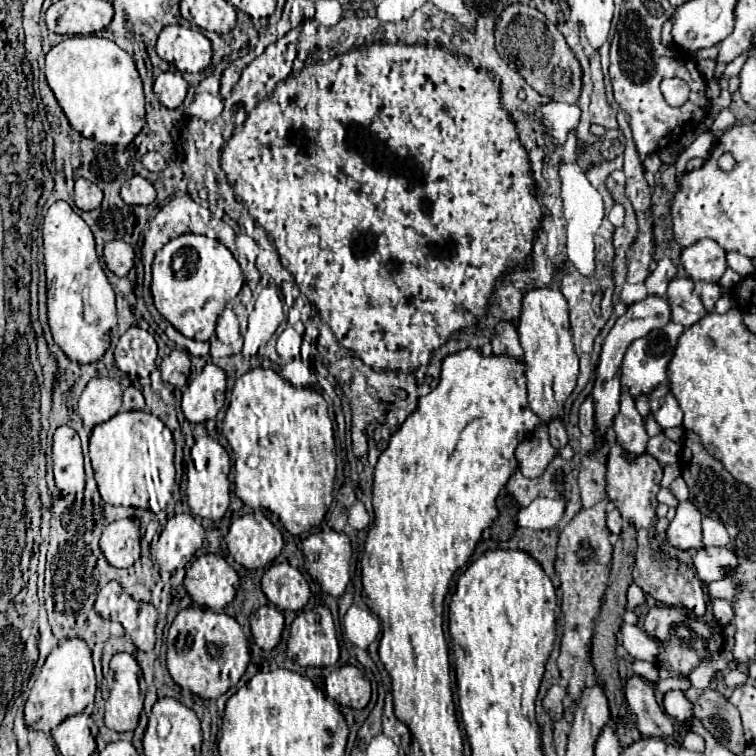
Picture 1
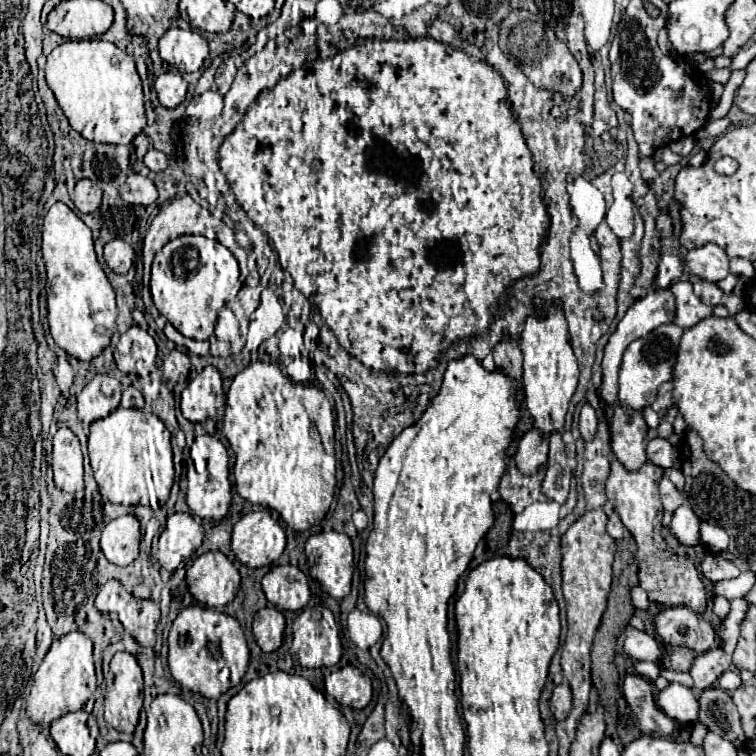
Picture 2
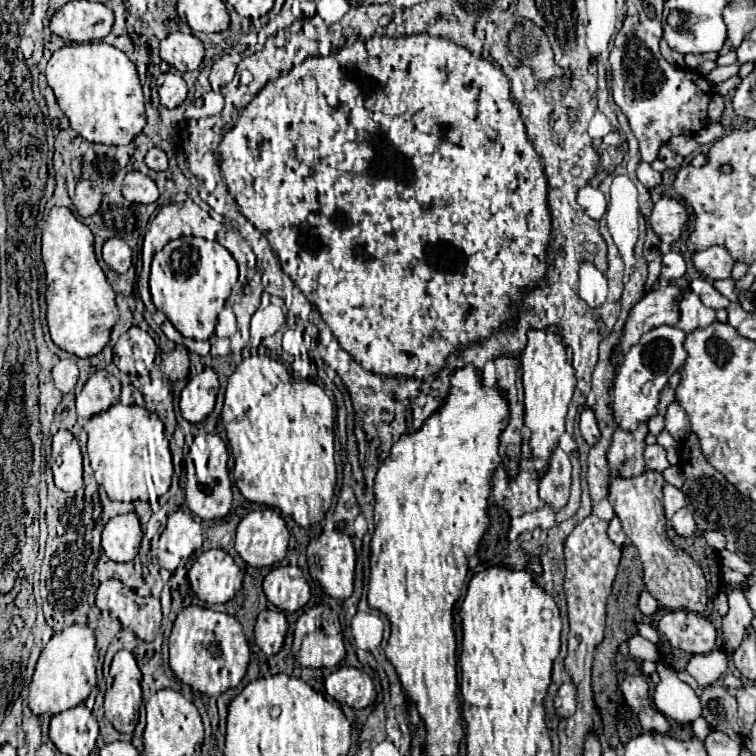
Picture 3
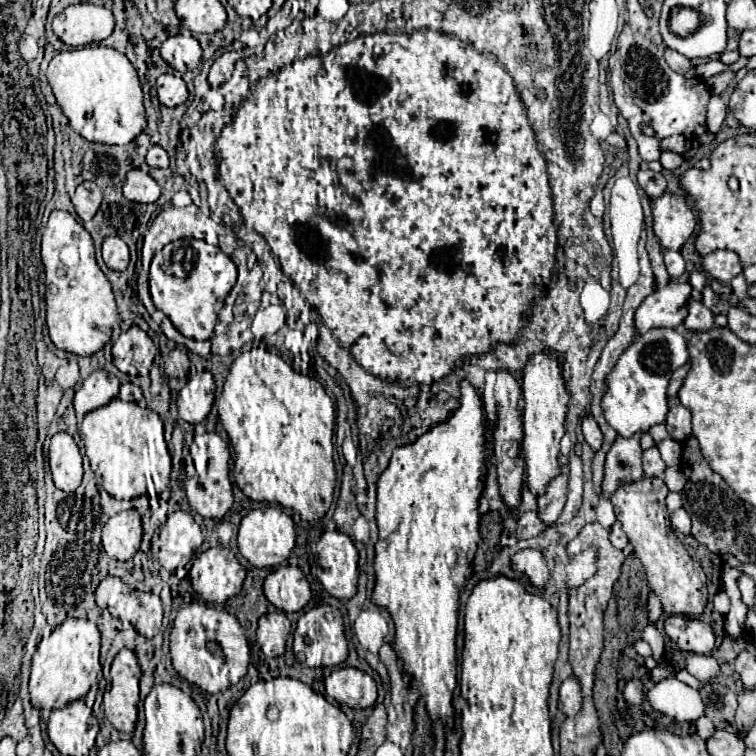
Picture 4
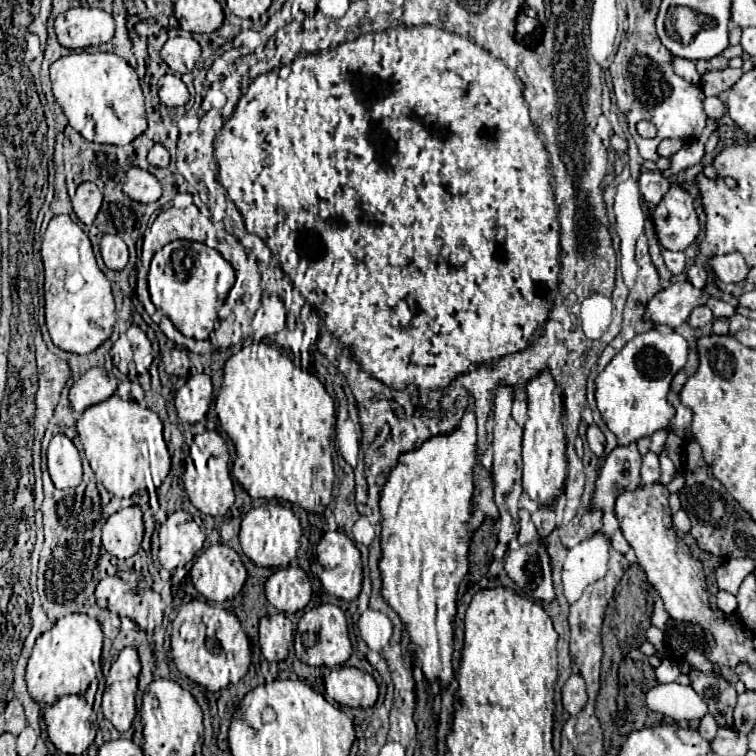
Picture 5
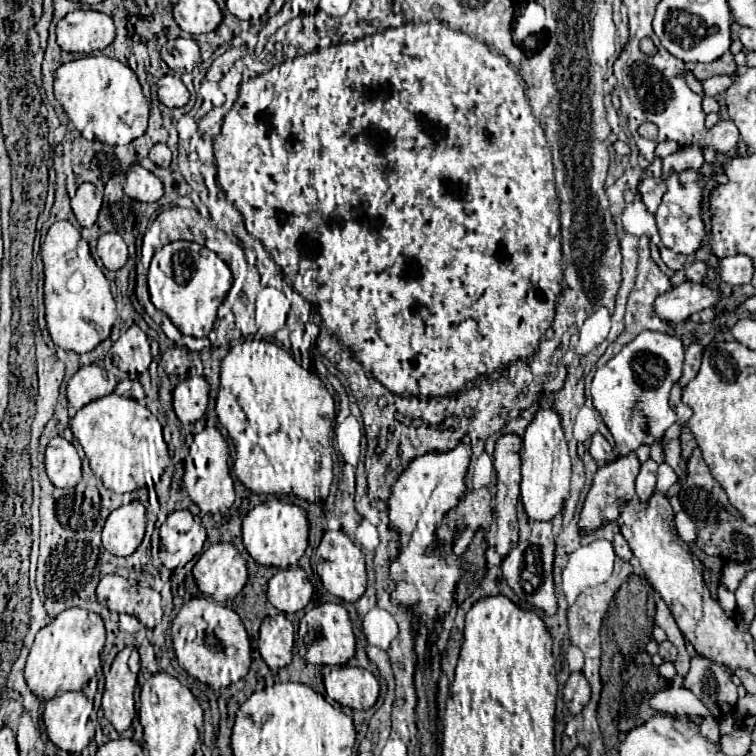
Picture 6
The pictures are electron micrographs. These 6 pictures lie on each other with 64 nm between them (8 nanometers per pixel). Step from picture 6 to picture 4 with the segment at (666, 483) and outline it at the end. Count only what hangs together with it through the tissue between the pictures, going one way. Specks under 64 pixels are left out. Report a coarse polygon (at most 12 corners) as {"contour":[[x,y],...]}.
{"contour":[[672,438],[658,444],[666,466],[680,464],[680,444]]}

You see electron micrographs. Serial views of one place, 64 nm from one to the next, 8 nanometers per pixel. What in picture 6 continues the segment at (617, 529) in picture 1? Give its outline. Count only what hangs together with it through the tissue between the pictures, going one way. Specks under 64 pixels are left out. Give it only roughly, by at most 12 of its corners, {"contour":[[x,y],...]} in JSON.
{"contour":[[622,534],[614,536],[612,546],[620,560],[632,558],[632,550]]}

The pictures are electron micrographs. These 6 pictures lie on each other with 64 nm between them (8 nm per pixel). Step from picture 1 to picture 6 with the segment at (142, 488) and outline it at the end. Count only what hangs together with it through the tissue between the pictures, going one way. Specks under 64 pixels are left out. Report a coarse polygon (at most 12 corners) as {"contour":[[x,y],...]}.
{"contour":[[108,394],[70,430],[118,494],[157,483],[170,460],[144,402]]}

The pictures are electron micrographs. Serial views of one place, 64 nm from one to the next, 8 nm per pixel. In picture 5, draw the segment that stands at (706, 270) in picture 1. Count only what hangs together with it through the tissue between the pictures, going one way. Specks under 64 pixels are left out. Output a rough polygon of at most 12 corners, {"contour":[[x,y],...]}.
{"contour":[[738,252],[712,258],[724,284],[740,284],[750,266]]}

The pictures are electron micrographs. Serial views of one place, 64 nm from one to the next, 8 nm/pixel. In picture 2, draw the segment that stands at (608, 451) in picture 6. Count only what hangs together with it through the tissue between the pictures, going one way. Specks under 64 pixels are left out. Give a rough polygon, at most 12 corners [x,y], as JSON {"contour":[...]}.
{"contour":[[590,404],[580,412],[580,434],[586,442],[596,438],[596,412]]}

